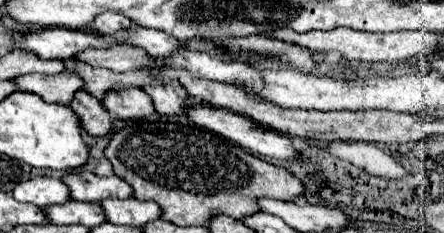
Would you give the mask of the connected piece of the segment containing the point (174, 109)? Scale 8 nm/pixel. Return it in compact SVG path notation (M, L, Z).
M176 83L170 85L148 85L144 87L144 91L152 97L154 107L160 115L166 117L176 117L176 115L186 115L188 111L188 93L184 93L184 89Z

